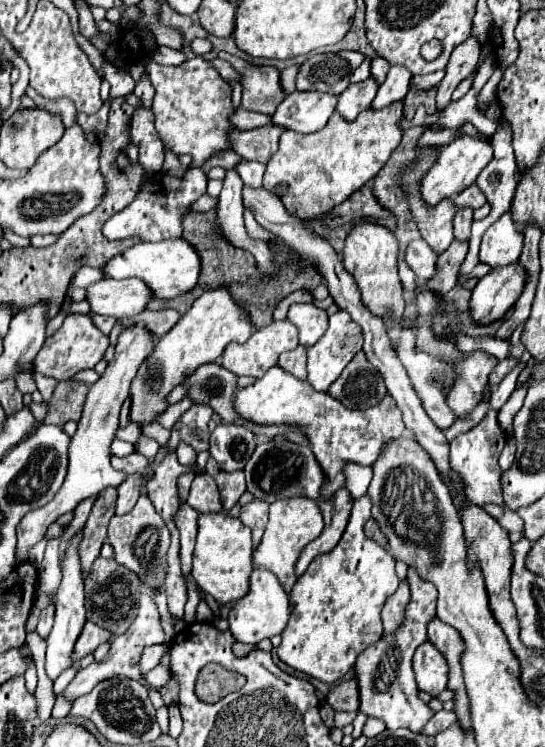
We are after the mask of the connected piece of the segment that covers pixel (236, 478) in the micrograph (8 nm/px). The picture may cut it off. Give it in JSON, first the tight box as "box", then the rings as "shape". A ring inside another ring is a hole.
{"box":[206,457,246,511],"shape":[[[212,457],[206,463],[206,473],[216,481],[218,489],[220,489],[220,497],[222,497],[222,507],[224,511],[230,511],[240,495],[246,491],[246,481],[244,481],[244,473],[242,471],[234,471],[234,473],[224,473],[222,469],[218,469],[216,461],[212,461]]]}

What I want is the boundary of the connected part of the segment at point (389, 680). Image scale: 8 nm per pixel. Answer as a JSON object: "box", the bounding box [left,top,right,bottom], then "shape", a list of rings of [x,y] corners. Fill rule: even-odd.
{"box":[354,567,436,731],"shape":[[[408,567],[408,583],[410,583],[410,603],[404,611],[404,621],[398,625],[398,629],[390,635],[382,635],[376,645],[370,645],[354,665],[354,673],[358,679],[358,693],[360,693],[360,713],[368,717],[382,719],[386,723],[388,731],[406,727],[410,731],[420,731],[430,717],[434,715],[430,707],[418,699],[418,685],[414,681],[412,673],[412,655],[414,649],[418,649],[422,643],[428,641],[426,627],[436,617],[436,587],[424,579],[418,577],[414,567]],[[374,685],[384,685],[380,689],[374,689]]]}

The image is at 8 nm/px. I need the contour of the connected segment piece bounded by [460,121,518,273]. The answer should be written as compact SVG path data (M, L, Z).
M500 121L498 125L498 131L492 135L492 149L494 149L494 159L486 165L486 169L482 169L482 173L476 177L476 185L480 187L480 191L486 195L486 201L490 203L490 215L484 217L482 221L474 221L472 223L472 239L470 239L470 251L466 255L466 261L462 263L460 267L460 273L466 273L470 271L472 265L478 265L478 247L480 247L480 239L484 235L484 231L500 217L504 215L506 211L510 211L512 207L512 197L514 197L514 191L516 191L516 159L514 159L514 153L512 153L512 143L510 143L510 133L508 133L508 123L506 121Z

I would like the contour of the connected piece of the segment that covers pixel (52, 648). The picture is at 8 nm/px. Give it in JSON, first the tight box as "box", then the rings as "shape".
{"box":[46,533,84,681],"shape":[[[80,533],[70,541],[70,547],[66,551],[66,559],[62,563],[62,583],[56,593],[56,615],[54,615],[54,627],[48,635],[48,649],[46,649],[46,673],[54,681],[62,671],[68,667],[74,667],[72,653],[74,653],[74,643],[76,637],[80,635],[84,627],[84,583],[82,583],[82,573],[80,573],[80,559],[76,557],[76,545],[80,543]]]}

